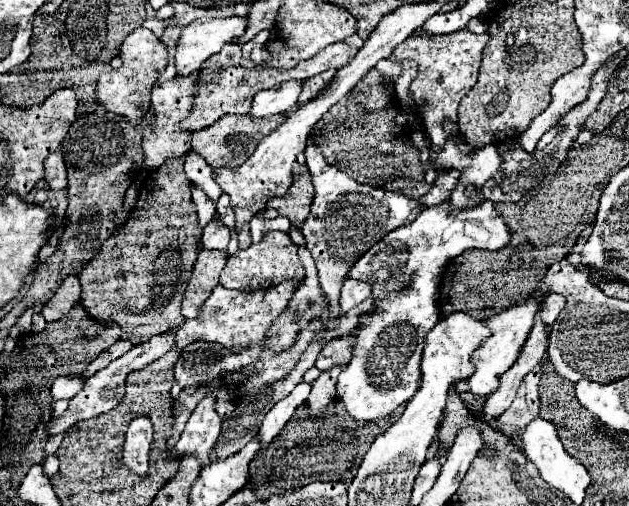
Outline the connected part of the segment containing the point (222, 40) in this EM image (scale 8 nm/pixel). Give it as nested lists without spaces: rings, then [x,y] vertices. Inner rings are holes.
[[[201,17],[183,27],[175,53],[179,75],[195,73],[223,45],[239,39],[247,29],[247,17]]]

